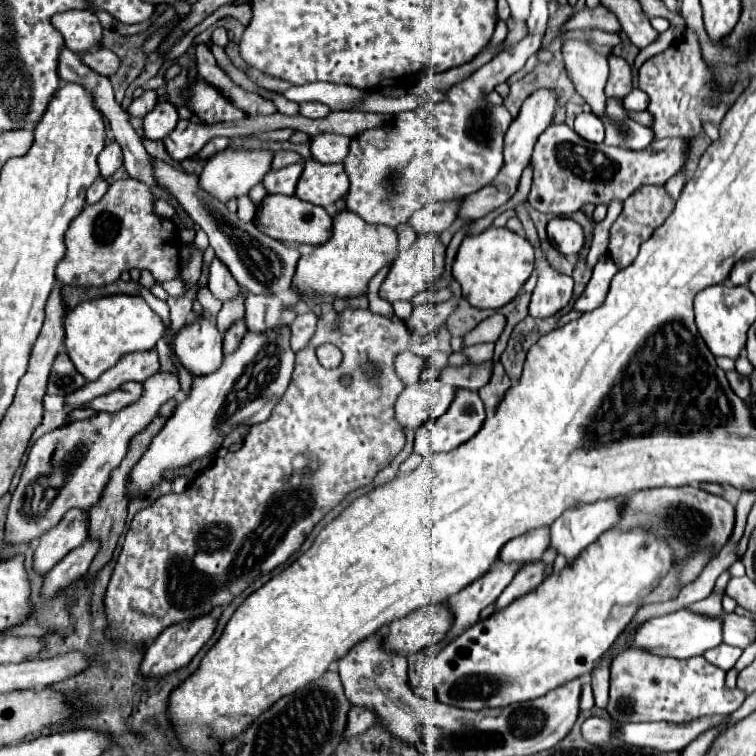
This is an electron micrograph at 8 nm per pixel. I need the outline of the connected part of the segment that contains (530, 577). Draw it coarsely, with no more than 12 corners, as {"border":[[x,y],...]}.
{"border":[[541,560],[524,565],[502,591],[496,609],[536,589],[546,577]]}

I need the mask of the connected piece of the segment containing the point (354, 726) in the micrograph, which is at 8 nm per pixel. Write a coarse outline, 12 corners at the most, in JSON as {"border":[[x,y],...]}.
{"border":[[354,705],[348,713],[344,739],[364,733],[376,713]]}

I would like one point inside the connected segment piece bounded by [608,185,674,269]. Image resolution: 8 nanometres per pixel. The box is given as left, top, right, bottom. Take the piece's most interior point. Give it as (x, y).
(646, 209)

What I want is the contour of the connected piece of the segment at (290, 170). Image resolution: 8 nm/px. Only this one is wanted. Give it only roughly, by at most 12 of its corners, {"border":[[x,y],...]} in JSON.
{"border":[[302,165],[272,169],[264,177],[268,193],[294,195]]}

